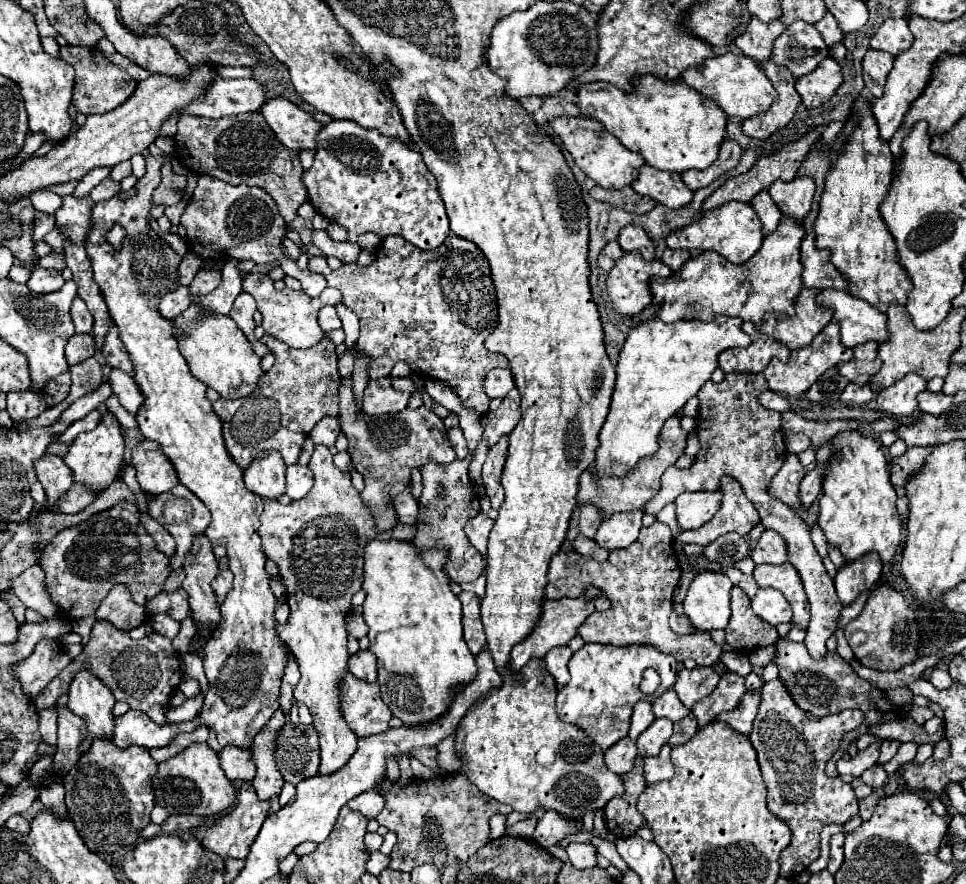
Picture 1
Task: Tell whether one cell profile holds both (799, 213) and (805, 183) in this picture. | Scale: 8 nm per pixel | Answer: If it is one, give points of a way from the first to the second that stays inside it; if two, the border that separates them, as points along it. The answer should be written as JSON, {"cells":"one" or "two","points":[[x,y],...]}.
{"cells":"one","points":[[796,204]]}

